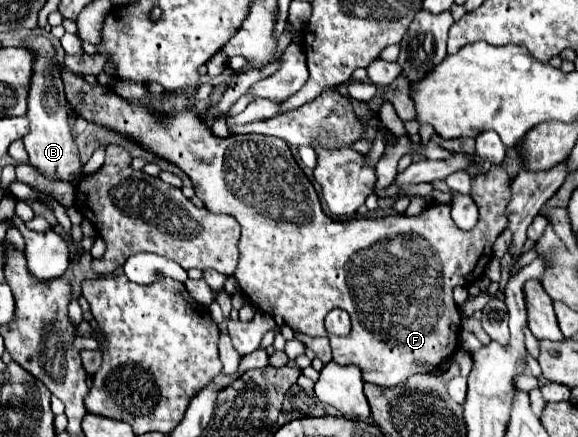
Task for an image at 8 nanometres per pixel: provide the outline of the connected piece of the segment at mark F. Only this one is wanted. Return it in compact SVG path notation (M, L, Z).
M63 68L63 84L65 84L65 94L67 94L67 100L71 104L71 108L83 116L85 120L93 120L97 124L103 124L103 126L109 126L121 134L127 134L135 140L141 142L141 146L145 146L147 150L167 158L169 162L177 164L193 182L195 186L195 194L203 200L205 208L215 212L215 214L231 214L233 218L237 218L237 222L241 224L241 240L239 240L239 266L235 270L235 278L239 282L239 286L243 288L245 296L253 302L257 302L261 306L263 312L271 314L271 316L281 316L285 320L287 326L291 326L295 332L301 332L305 336L311 336L311 338L319 338L319 336L327 336L325 332L325 326L323 326L323 320L327 316L327 312L331 312L333 308L343 308L349 312L351 316L351 334L349 336L331 336L331 348L333 348L333 362L337 364L353 364L353 366L359 366L361 372L363 372L363 380L369 382L369 384L375 384L375 386L381 386L381 388L393 388L393 386L401 386L405 384L405 380L413 374L427 374L429 368L421 368L417 362L423 362L423 364L429 364L429 366L439 366L441 362L445 362L447 358L453 356L453 352L459 348L459 330L461 330L461 314L459 314L459 308L453 300L453 288L455 286L467 286L475 280L479 280L485 272L485 266L489 264L489 256L491 256L491 246L495 242L495 238L507 228L507 214L505 214L505 208L507 208L507 202L509 202L509 176L507 172L501 168L501 166L493 166L487 174L477 174L473 180L471 180L471 192L475 196L475 204L479 208L479 222L473 230L469 232L463 232L459 230L451 216L449 216L449 206L429 206L423 214L419 216L385 216L385 218L353 218L353 220L347 220L347 222L335 222L331 218L327 218L321 210L321 204L319 204L319 198L317 198L317 192L313 188L313 184L305 178L303 170L299 168L299 164L295 162L287 142L283 142L281 138L273 138L273 136L259 136L259 134L231 134L227 138L215 138L211 134L211 130L205 126L203 120L199 120L193 112L181 112L181 114L175 114L171 118L165 118L165 120L159 120L157 114L149 112L147 108L139 106L139 104L131 104L131 102L125 102L123 98L119 98L113 90L105 88L105 86L89 86L79 74Z

